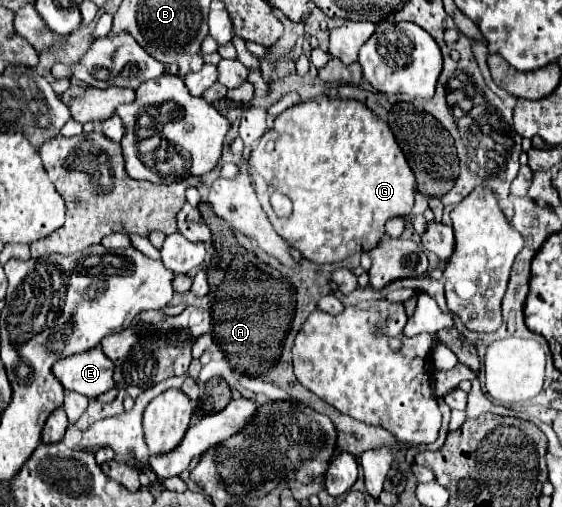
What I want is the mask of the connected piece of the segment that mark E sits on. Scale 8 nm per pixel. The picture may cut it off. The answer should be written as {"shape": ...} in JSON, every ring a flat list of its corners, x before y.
{"shape":[[100,346,58,360,52,366,52,372,62,382,64,390,72,390,88,398,96,398,114,386,114,364]]}

